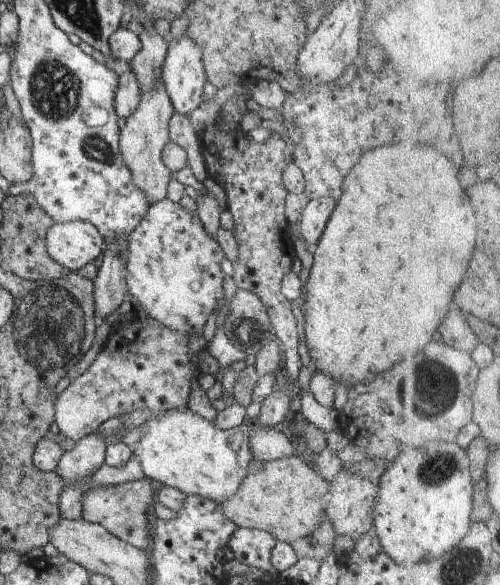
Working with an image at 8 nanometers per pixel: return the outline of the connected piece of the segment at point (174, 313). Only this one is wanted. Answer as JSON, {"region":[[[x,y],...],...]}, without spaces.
{"region":[[[166,198],[149,208],[140,224],[128,235],[128,246],[130,252],[126,266],[126,282],[129,299],[134,298],[144,309],[145,315],[158,320],[170,330],[188,336],[202,335],[204,324],[218,308],[218,302],[224,298],[222,280],[225,274],[221,263],[226,256],[218,238],[206,232],[199,216],[193,216],[186,212],[180,203]]]}

